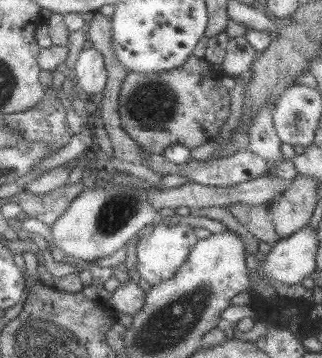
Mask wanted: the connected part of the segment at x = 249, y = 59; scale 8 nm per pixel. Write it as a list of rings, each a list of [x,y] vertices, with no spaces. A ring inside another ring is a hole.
[[[245,35],[240,37],[231,37],[226,46],[226,55],[222,63],[224,73],[229,77],[240,76],[248,72],[257,58],[259,52],[256,51]]]

